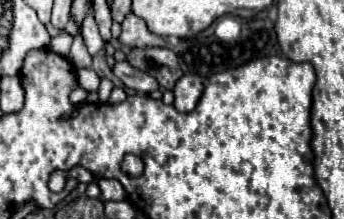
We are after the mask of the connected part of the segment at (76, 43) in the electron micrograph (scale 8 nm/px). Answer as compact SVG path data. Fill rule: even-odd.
M81 29L79 33L73 37L73 45L71 45L71 51L67 55L67 59L75 65L75 69L83 69L83 67L91 67L91 55L83 43L83 37L81 37Z

